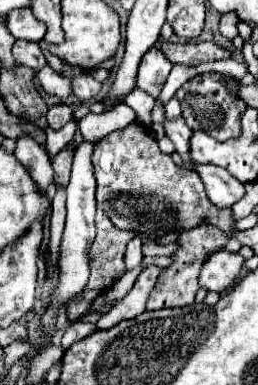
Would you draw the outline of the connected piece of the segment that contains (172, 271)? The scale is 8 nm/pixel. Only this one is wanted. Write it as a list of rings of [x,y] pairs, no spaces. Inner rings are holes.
[[[200,226],[196,230],[188,230],[188,232],[180,234],[178,242],[180,242],[180,248],[172,256],[174,264],[162,270],[162,274],[160,274],[160,278],[158,278],[154,290],[148,298],[148,304],[146,304],[148,310],[160,310],[160,308],[174,308],[174,306],[192,304],[194,296],[196,296],[196,290],[198,290],[198,276],[200,276],[200,268],[206,260],[206,254],[220,250],[228,242],[228,236],[220,234],[220,230],[216,230],[216,226]]]

